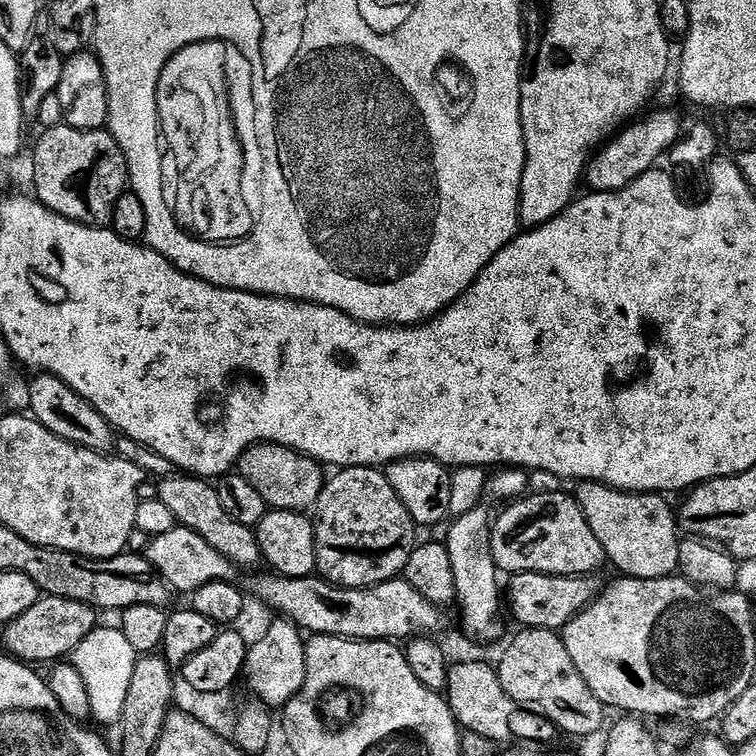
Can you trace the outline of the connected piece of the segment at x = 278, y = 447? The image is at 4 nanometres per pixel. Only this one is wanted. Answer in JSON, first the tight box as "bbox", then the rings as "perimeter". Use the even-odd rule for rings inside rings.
{"bbox":[238,444,326,513],"perimeter":[[[254,444],[240,455],[238,461],[239,475],[244,476],[258,494],[262,494],[269,509],[277,512],[303,513],[311,509],[324,492],[326,475],[323,471],[325,469],[312,457],[281,444]]]}

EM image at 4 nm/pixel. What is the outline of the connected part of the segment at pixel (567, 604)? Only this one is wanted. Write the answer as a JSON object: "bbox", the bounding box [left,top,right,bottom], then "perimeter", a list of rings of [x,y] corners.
{"bbox":[506,572,602,630],"perimeter":[[[518,572],[511,577],[512,585],[506,588],[506,600],[512,603],[512,616],[524,628],[550,628],[563,630],[576,615],[583,612],[602,591],[602,584],[586,576],[547,576],[541,572]]]}

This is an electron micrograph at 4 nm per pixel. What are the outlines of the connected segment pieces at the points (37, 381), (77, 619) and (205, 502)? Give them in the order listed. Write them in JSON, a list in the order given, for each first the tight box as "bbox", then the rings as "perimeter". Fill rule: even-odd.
[{"bbox":[28,374,114,453],"perimeter":[[[36,374],[28,388],[31,415],[58,438],[88,448],[92,452],[111,453],[114,448],[114,429],[108,419],[86,398],[82,398],[66,382],[51,374]]]},{"bbox":[2,595,98,666],"perimeter":[[[49,595],[40,599],[33,602],[2,632],[4,644],[9,648],[5,649],[15,659],[32,666],[41,666],[40,664],[46,663],[47,660],[56,662],[67,657],[76,649],[78,642],[82,642],[82,638],[86,638],[86,634],[90,634],[98,626],[97,609],[89,604]]]},{"bbox":[159,474,260,564],"perimeter":[[[173,474],[167,479],[159,481],[159,500],[170,508],[177,525],[197,532],[210,546],[218,550],[218,554],[225,556],[231,564],[260,564],[260,544],[256,540],[253,529],[242,526],[242,522],[234,522],[226,510],[222,510],[222,502],[218,502],[215,487],[207,479],[197,478],[191,474]]]}]

